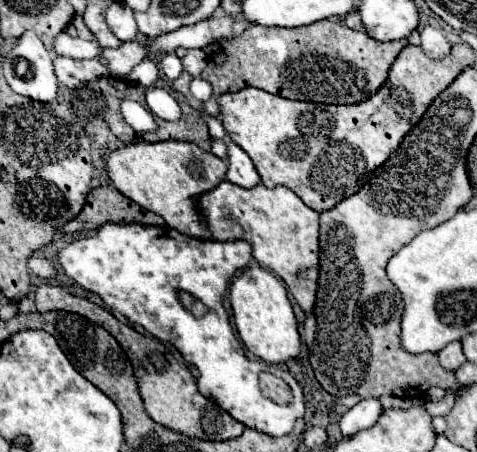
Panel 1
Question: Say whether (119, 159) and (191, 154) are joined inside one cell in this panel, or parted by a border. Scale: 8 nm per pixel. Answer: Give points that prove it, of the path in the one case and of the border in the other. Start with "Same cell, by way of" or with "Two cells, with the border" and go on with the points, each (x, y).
Same cell, by way of (142, 162), (187, 153)

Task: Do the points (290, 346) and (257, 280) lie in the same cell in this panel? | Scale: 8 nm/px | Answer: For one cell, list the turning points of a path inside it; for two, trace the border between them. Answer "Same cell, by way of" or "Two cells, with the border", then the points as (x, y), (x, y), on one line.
Same cell, by way of (275, 313)

